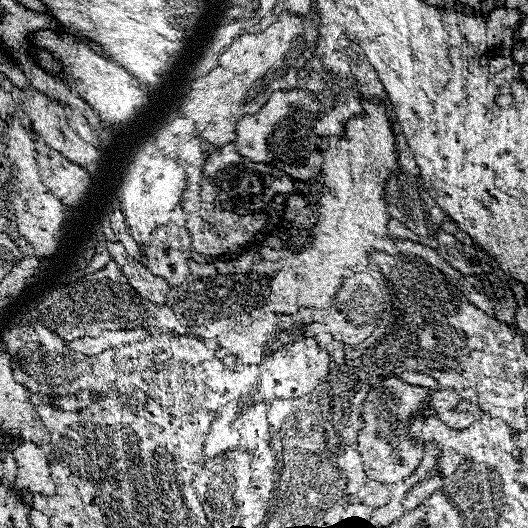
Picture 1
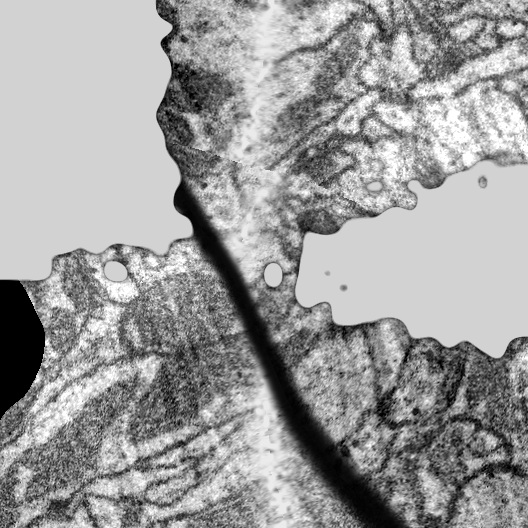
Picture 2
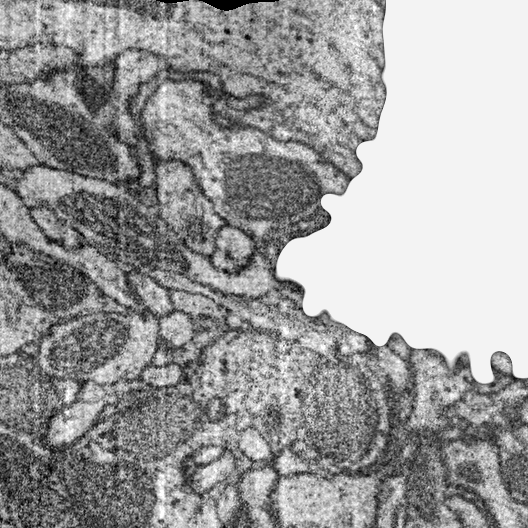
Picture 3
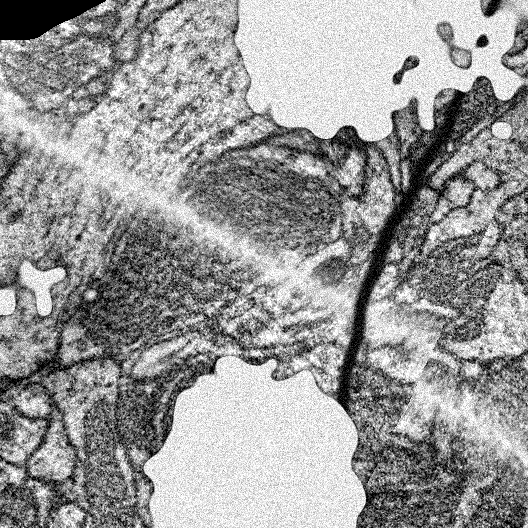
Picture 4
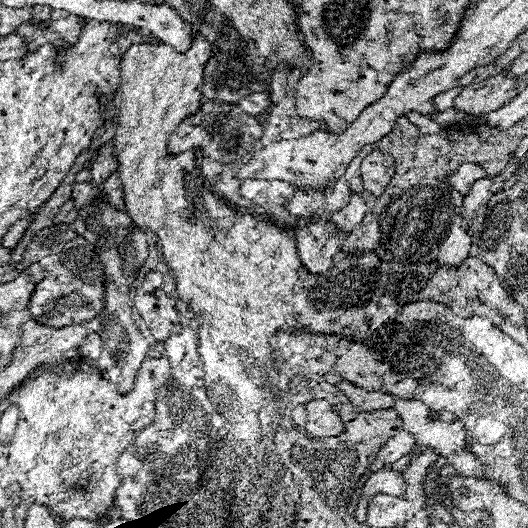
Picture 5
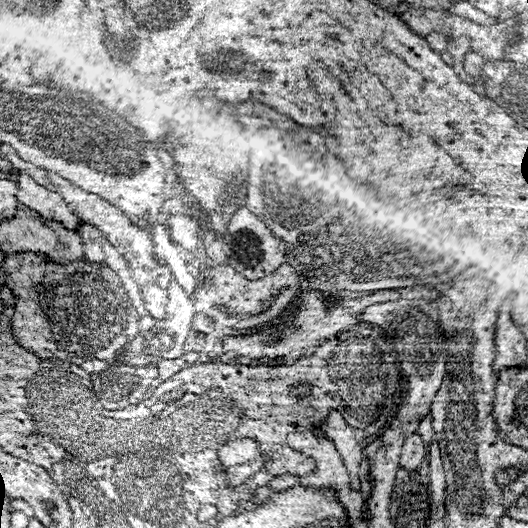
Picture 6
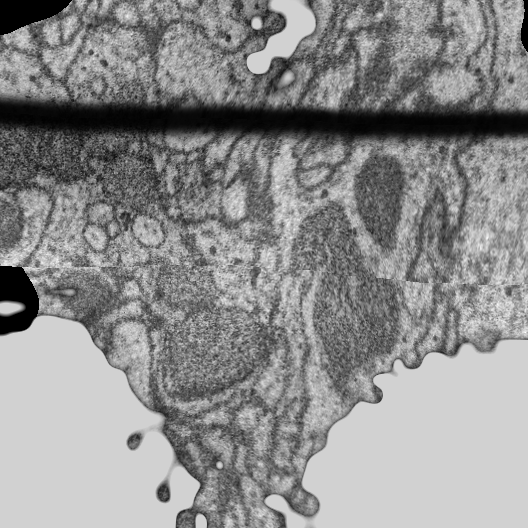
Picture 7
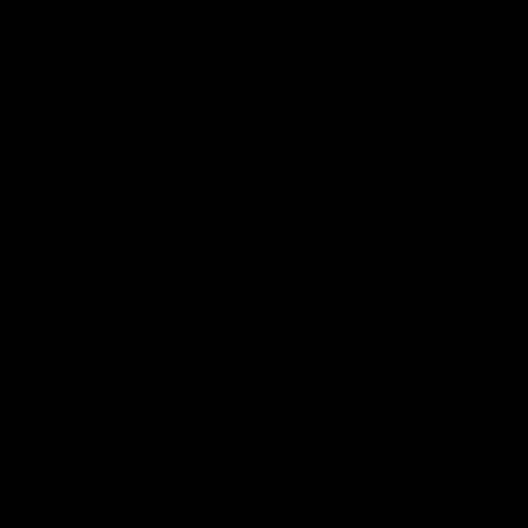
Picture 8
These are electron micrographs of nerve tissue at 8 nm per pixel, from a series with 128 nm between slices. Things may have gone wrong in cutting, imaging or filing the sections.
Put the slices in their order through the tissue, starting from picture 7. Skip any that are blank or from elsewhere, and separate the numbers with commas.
7, 3, 4, 6, 1, 2, 5

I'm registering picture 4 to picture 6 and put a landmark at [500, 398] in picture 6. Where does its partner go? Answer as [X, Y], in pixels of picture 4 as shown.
[61, 485]

